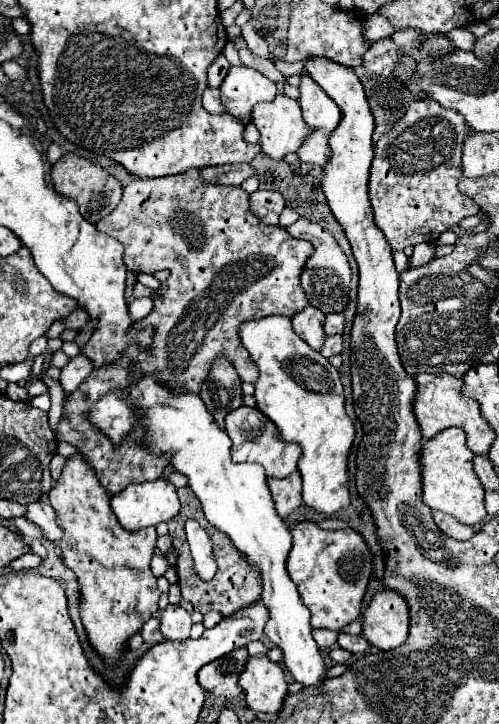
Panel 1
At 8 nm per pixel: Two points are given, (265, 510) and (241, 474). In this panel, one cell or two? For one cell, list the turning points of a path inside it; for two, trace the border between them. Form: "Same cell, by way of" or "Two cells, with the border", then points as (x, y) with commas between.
Same cell, by way of (251, 492)

